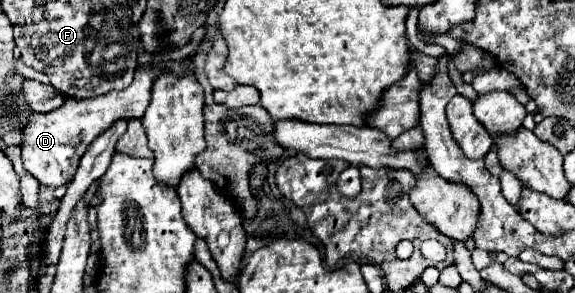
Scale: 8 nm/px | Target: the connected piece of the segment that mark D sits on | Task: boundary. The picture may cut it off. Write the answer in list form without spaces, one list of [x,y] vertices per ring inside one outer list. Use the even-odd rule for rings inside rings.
[[[184,45],[184,47],[176,49],[170,57],[166,57],[162,63],[158,63],[154,69],[150,67],[150,63],[144,63],[142,67],[138,67],[132,85],[122,91],[110,91],[106,95],[100,95],[94,99],[84,99],[84,101],[66,99],[66,103],[62,107],[58,107],[50,113],[32,113],[28,123],[22,129],[24,169],[30,175],[34,175],[42,185],[58,187],[58,185],[68,183],[74,177],[78,159],[84,155],[84,151],[88,149],[88,145],[94,141],[96,135],[100,135],[106,127],[110,127],[110,123],[114,123],[114,119],[122,119],[122,117],[140,119],[144,115],[146,103],[150,101],[150,83],[154,79],[154,71],[158,71],[158,67],[170,67],[174,71],[180,71],[180,61],[192,59],[194,53],[196,51],[192,51],[190,45]]]

